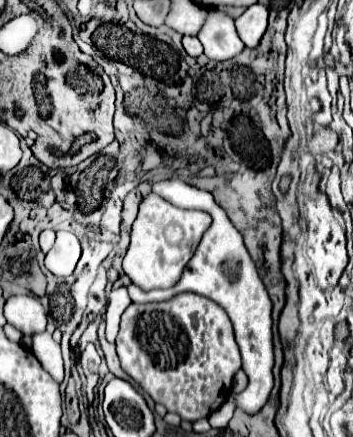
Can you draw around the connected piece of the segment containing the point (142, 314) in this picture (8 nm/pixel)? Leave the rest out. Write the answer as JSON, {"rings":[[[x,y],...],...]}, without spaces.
{"rings":[[[181,293],[163,303],[129,305],[121,317],[121,329],[117,333],[117,355],[123,371],[133,377],[155,403],[167,407],[167,411],[181,415],[183,421],[199,421],[217,411],[231,393],[233,375],[241,369],[239,347],[233,337],[233,327],[223,309],[201,295]]]}

